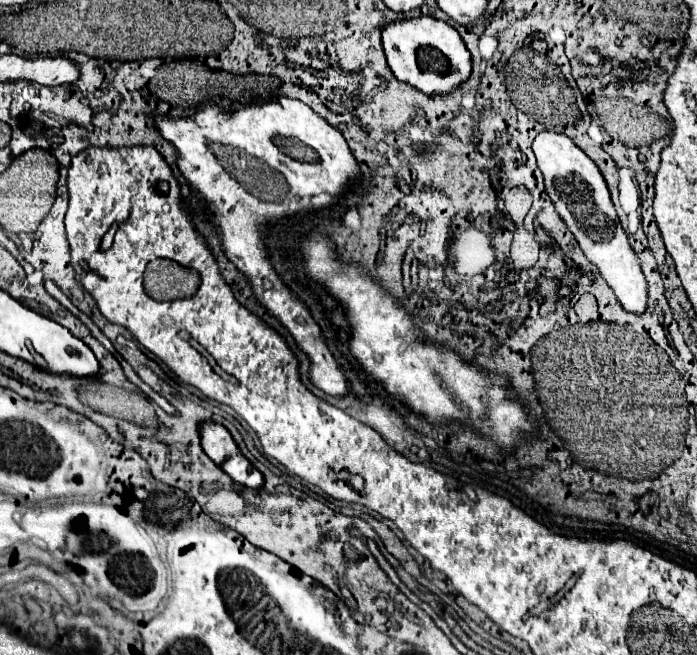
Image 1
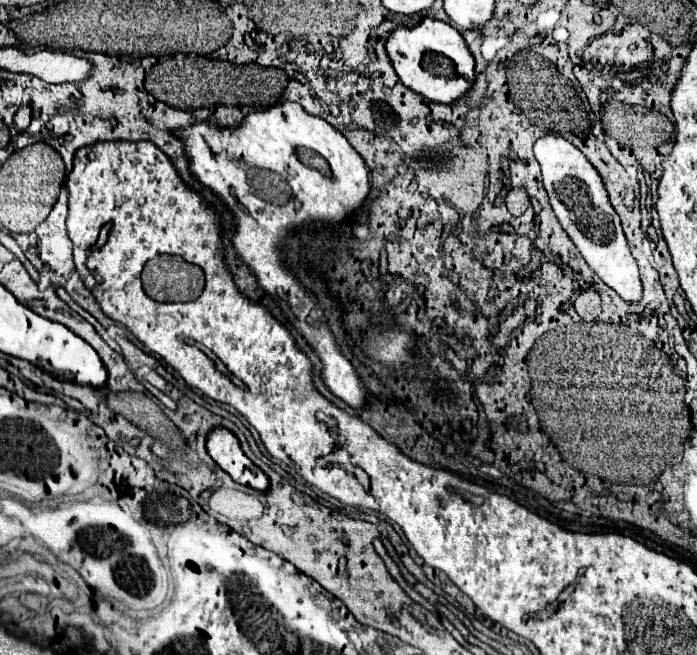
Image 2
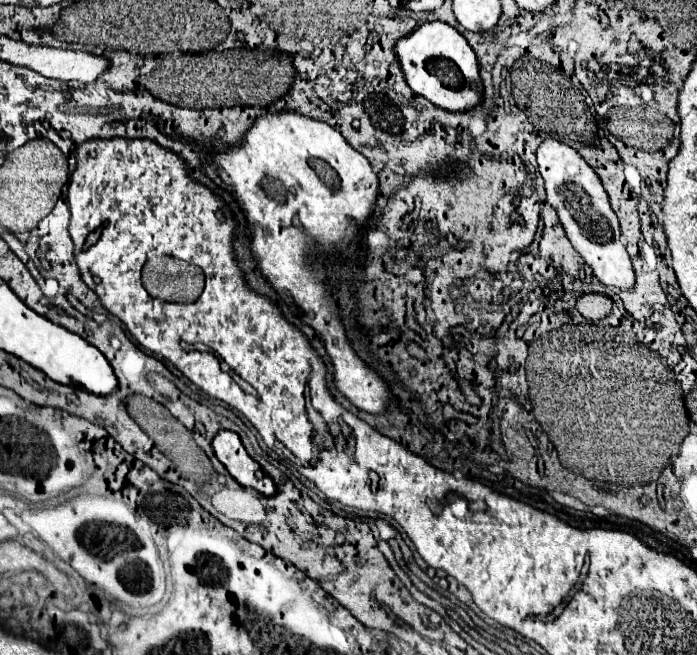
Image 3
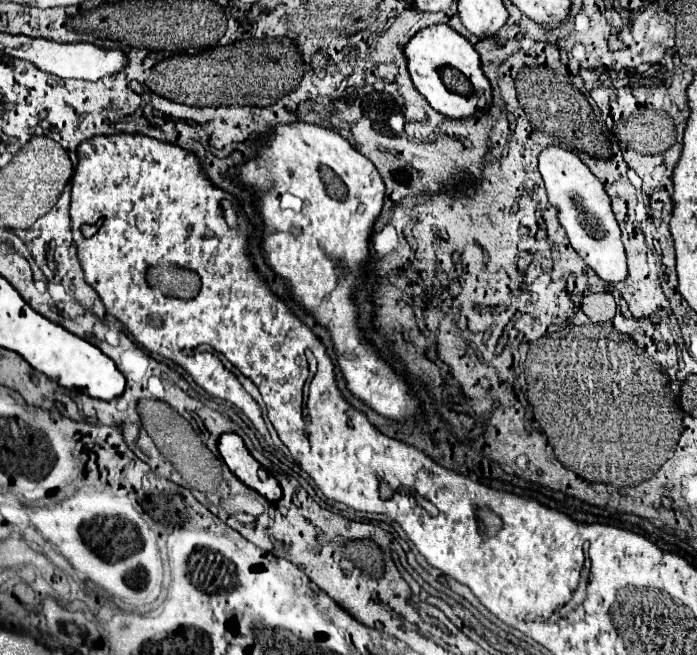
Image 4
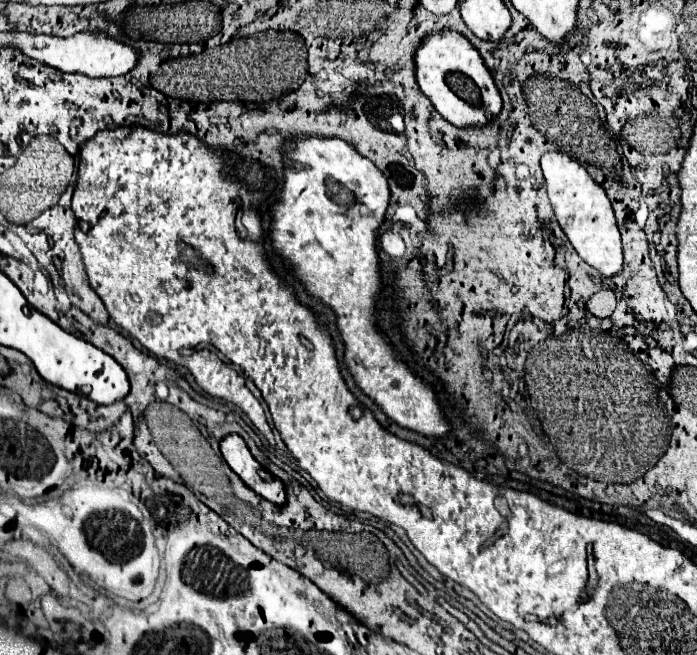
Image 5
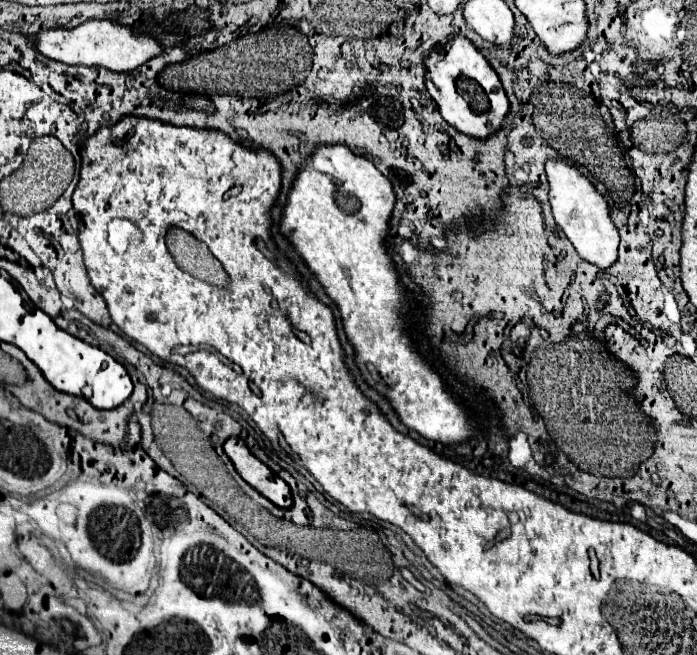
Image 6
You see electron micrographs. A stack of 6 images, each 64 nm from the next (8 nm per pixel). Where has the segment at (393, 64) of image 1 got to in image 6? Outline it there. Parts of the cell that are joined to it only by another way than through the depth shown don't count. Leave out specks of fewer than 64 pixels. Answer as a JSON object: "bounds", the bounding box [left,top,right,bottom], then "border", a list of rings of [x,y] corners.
{"bounds":[424,36,508,138],"border":[[[454,36],[442,40],[436,50],[426,56],[424,64],[426,90],[450,126],[474,138],[486,138],[502,128],[502,122],[508,114],[508,98],[494,68],[468,38]]]}

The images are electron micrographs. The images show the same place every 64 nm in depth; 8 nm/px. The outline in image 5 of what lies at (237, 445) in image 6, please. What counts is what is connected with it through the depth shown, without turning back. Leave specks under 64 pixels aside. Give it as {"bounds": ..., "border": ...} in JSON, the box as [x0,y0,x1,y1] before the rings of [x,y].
{"bounds":[220,434,286,506],"border":[[[228,434],[220,442],[220,452],[226,464],[242,478],[248,488],[278,506],[286,502],[284,484],[254,460],[246,442],[238,434]]]}

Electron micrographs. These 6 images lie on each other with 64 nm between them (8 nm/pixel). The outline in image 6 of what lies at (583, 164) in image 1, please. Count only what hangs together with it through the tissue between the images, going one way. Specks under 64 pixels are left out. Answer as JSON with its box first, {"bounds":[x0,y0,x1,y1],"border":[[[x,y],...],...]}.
{"bounds":[546,158,618,270],"border":[[[550,158],[546,160],[546,176],[550,184],[550,204],[556,224],[564,230],[566,238],[572,242],[580,258],[590,264],[596,264],[600,270],[608,270],[618,260],[618,228],[610,218],[610,208],[606,198],[596,190],[596,186],[584,176],[574,164]]]}

